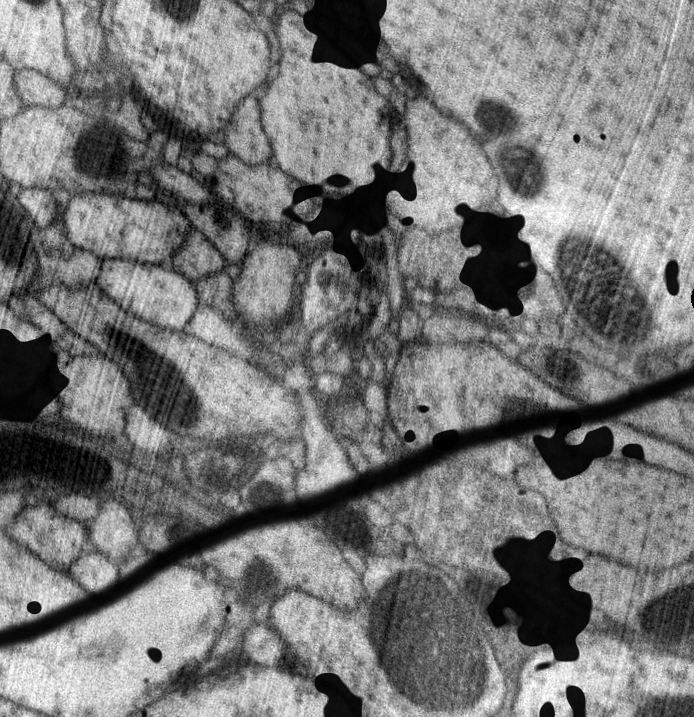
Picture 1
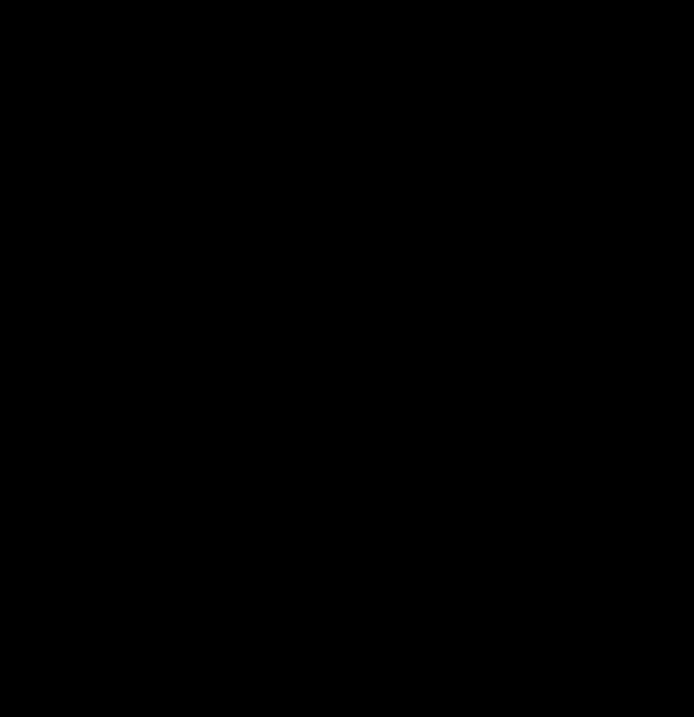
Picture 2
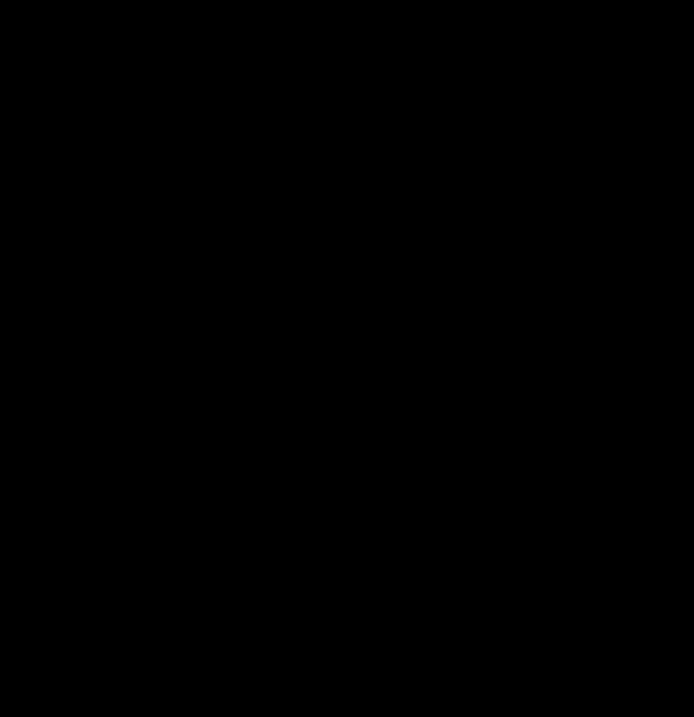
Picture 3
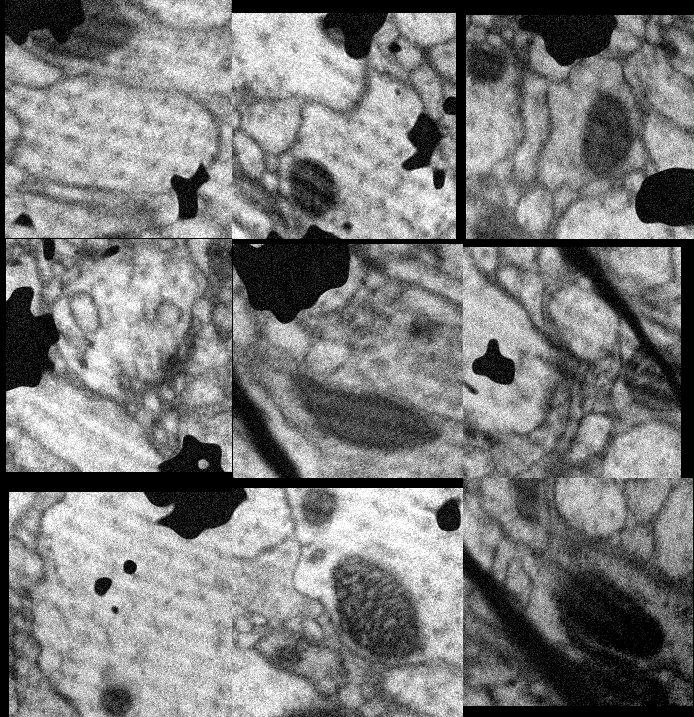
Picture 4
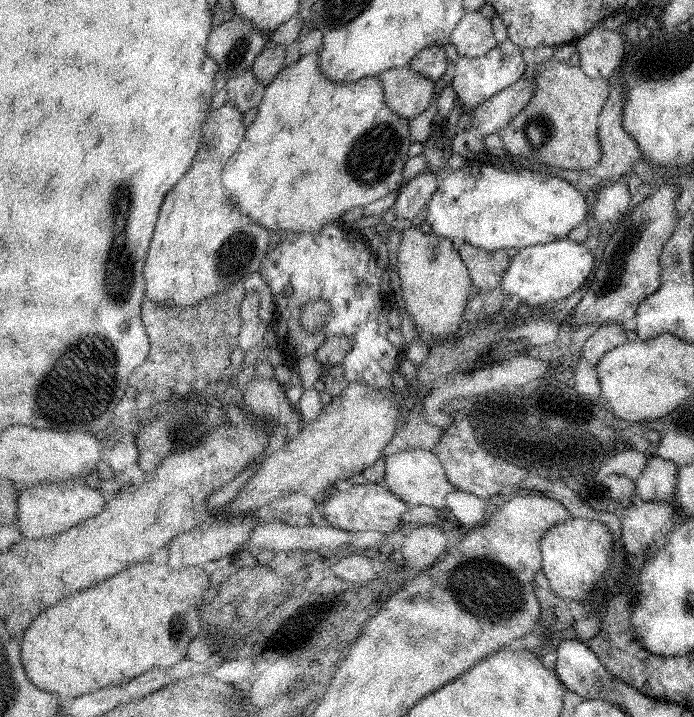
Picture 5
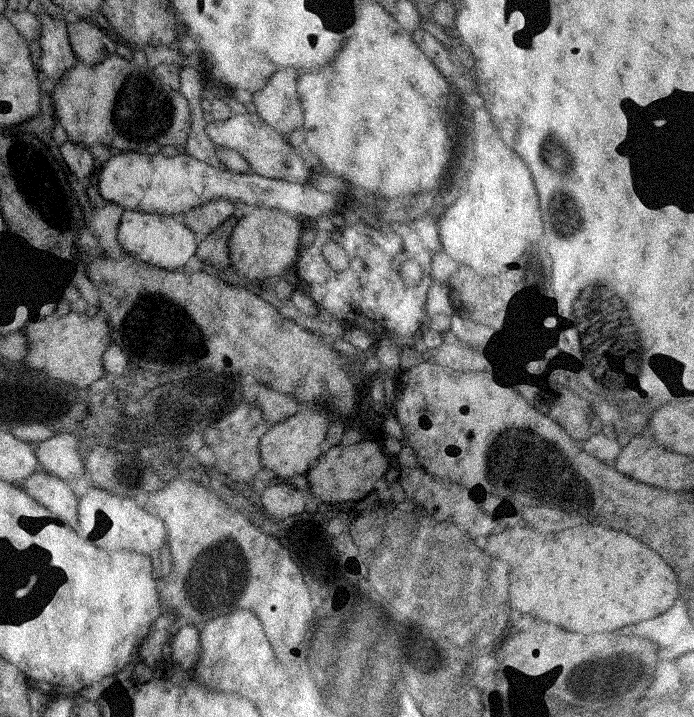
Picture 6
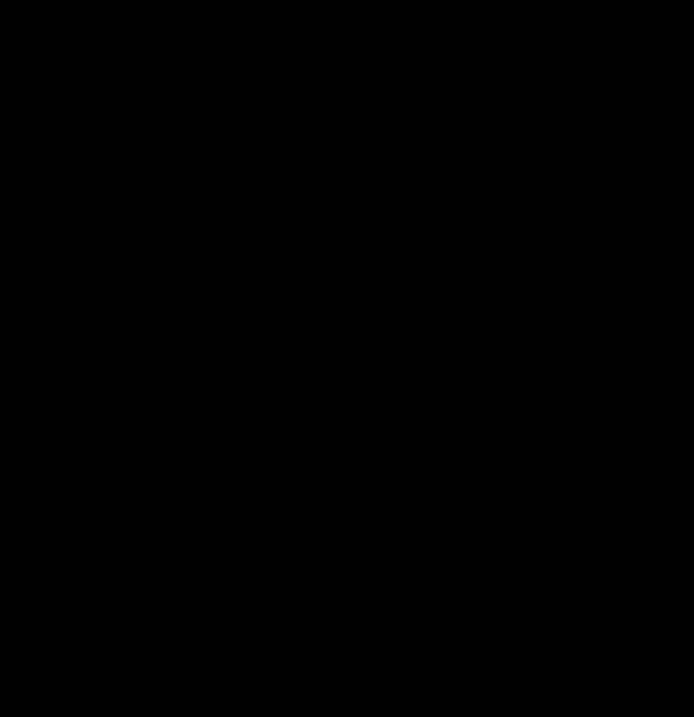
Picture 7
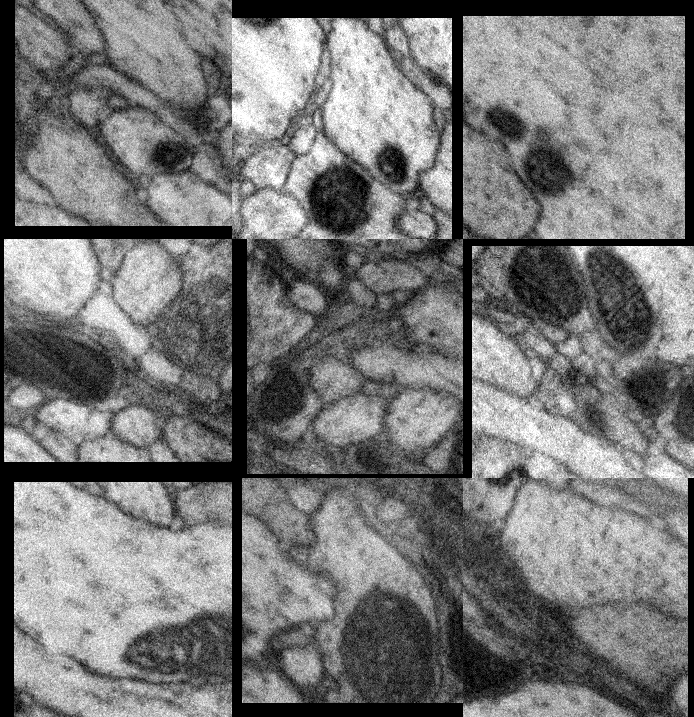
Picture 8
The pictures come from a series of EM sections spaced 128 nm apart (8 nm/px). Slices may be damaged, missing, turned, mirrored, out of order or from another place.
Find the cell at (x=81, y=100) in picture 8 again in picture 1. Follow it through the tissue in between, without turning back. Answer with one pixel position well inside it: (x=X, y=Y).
(x=42, y=208)

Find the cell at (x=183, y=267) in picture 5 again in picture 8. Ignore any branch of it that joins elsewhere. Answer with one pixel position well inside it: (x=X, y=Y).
(x=473, y=185)

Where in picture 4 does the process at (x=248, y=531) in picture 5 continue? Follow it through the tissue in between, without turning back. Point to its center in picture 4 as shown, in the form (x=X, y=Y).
(x=12, y=61)

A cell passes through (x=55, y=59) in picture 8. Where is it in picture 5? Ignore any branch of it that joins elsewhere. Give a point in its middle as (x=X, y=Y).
(x=561, y=129)

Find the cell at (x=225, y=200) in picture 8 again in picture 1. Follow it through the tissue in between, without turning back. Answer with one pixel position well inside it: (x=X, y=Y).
(x=164, y=299)

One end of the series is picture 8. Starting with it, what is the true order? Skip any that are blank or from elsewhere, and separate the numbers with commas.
8, 1, 6, 4, 5

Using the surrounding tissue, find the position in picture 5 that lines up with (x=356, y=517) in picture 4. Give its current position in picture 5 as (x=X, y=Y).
(x=91, y=275)

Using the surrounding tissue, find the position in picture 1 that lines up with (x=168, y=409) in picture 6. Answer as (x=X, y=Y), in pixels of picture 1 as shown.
(x=190, y=478)

